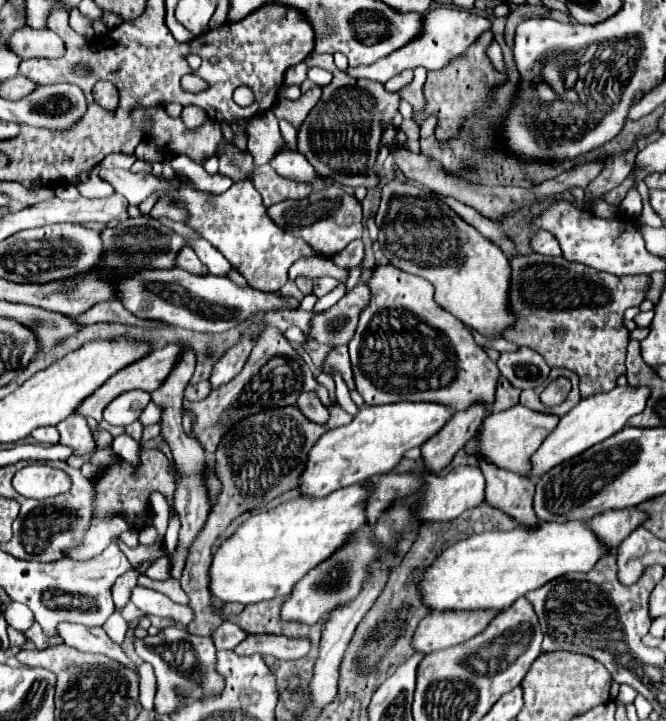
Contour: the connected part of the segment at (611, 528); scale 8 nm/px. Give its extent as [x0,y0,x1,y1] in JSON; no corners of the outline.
[589,508,649,548]

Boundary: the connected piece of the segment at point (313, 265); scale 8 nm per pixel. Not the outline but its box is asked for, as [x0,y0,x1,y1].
[289,257,349,281]

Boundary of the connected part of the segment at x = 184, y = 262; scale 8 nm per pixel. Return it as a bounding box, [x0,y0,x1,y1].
[175,246,207,274]

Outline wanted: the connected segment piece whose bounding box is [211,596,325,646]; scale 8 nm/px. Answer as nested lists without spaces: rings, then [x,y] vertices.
[[[211,596],[211,604],[215,614],[225,620],[233,622],[239,628],[243,628],[249,634],[285,634],[289,638],[301,638],[307,636],[313,646],[317,646],[321,638],[321,630],[325,624],[325,618],[317,622],[315,626],[299,624],[299,622],[283,622],[281,620],[281,606],[285,598],[273,598],[269,602],[259,602],[257,606],[245,606],[241,614],[223,614],[223,602]]]

